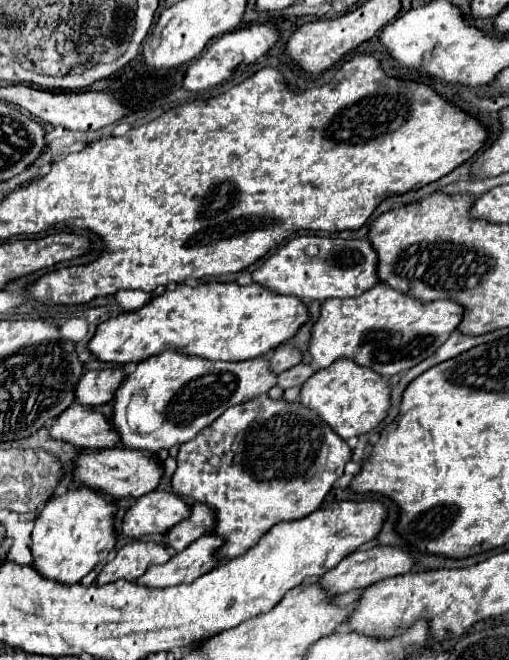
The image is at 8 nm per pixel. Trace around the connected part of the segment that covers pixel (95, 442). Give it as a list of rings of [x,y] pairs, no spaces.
[[[73,403],[51,425],[51,437],[81,449],[109,449],[119,443],[119,433],[99,409]]]

